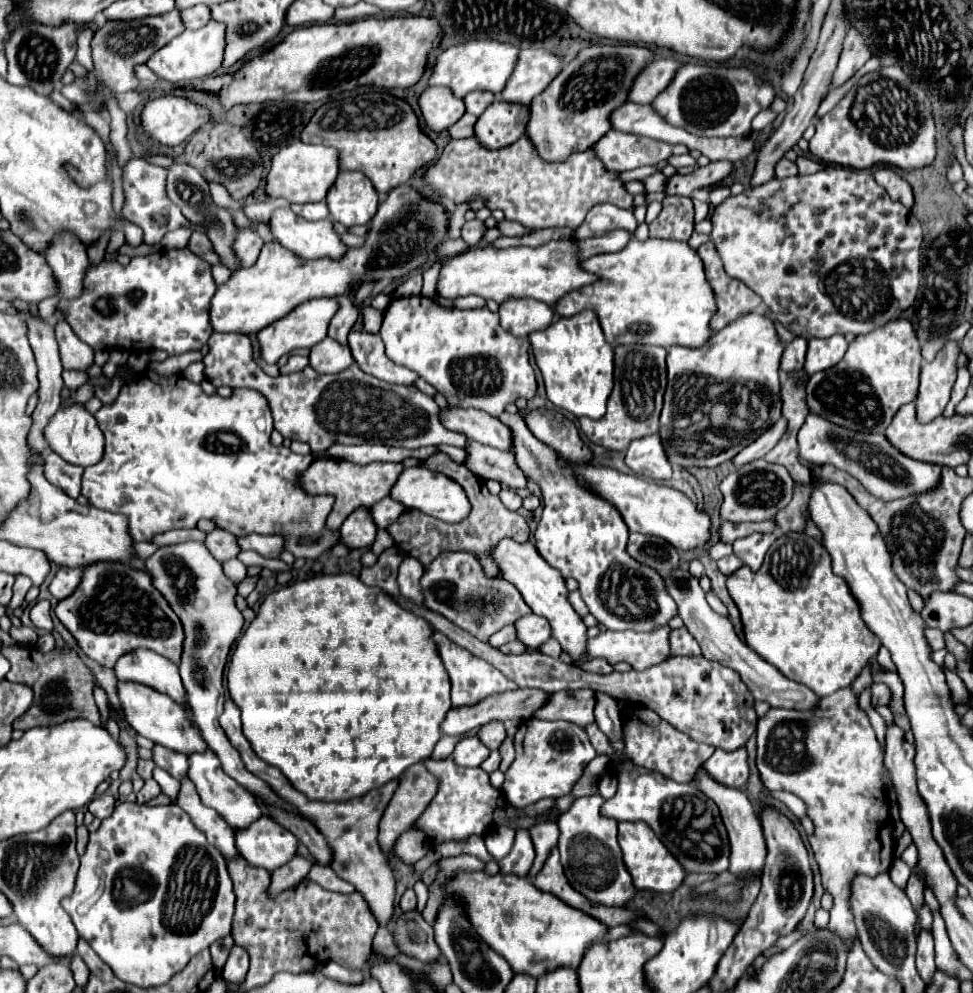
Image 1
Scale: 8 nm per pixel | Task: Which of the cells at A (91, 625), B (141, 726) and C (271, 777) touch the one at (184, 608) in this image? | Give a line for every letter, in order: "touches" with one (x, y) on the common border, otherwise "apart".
A: touches (174, 613)
B: touches (200, 732)
C: touches (244, 762)

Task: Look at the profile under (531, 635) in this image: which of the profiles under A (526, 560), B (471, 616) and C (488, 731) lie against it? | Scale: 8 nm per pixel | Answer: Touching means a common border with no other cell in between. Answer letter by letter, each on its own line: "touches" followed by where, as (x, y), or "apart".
A: touches (546, 619)
B: touches (522, 616)
C: apart

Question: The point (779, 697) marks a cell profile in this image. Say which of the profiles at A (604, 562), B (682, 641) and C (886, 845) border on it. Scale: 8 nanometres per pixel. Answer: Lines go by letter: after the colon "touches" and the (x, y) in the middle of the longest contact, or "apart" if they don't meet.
A: touches (670, 594)
B: touches (694, 639)
C: touches (798, 710)

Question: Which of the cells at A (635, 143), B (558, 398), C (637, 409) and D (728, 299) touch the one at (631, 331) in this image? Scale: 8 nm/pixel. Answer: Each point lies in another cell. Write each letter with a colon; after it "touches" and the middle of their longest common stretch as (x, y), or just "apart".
A: apart
B: touches (598, 321)
C: touches (642, 344)
D: touches (712, 289)

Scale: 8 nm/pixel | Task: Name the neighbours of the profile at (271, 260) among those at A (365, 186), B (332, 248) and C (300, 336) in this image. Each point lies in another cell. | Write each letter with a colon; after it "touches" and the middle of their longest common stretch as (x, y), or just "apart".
A: touches (375, 213)
B: touches (310, 260)
C: touches (292, 310)

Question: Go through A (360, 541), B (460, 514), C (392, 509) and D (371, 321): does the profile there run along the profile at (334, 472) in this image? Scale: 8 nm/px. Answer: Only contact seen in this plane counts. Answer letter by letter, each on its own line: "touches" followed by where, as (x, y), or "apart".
A: touches (350, 513)
B: touches (396, 480)
C: touches (378, 501)
D: apart

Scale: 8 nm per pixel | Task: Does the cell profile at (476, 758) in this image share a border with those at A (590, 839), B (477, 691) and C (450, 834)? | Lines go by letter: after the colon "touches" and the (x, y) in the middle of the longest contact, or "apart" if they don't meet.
A: apart
B: apart
C: touches (461, 765)

